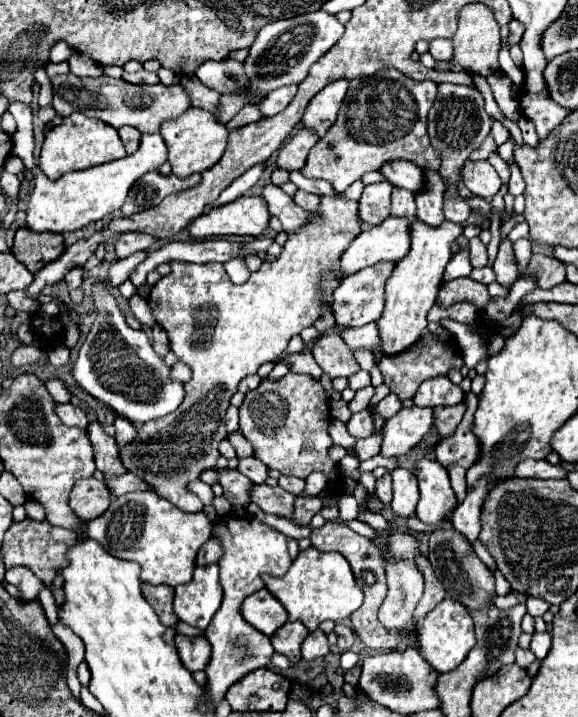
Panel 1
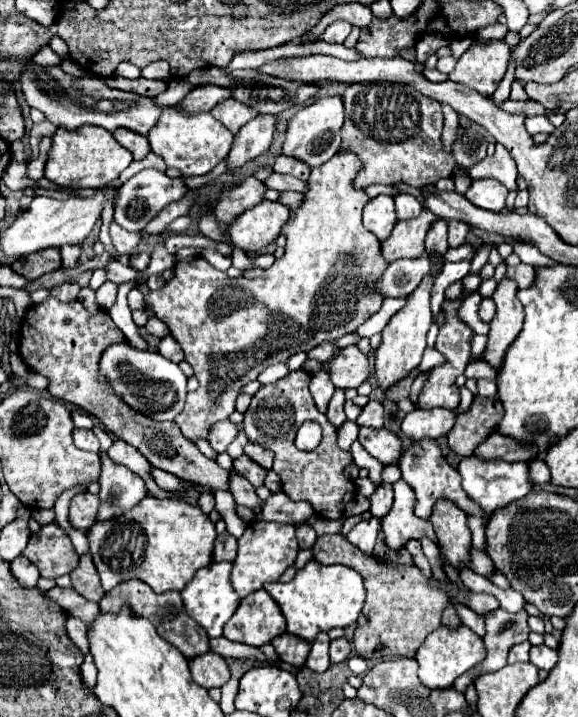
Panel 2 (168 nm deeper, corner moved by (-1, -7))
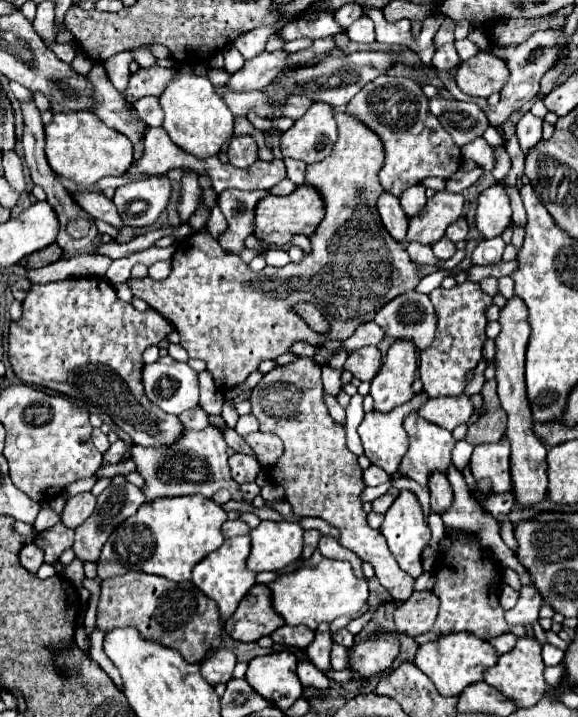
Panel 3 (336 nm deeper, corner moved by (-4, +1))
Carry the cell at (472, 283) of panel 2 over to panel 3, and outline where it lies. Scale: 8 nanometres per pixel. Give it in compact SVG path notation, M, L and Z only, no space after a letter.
M469 280L453 286L451 290L435 288L429 298L435 306L439 322L433 346L429 346L429 350L419 350L419 376L423 390L427 396L459 396L465 390L467 372L477 368L483 360L483 344L487 340L485 310L493 304L493 300L479 284Z

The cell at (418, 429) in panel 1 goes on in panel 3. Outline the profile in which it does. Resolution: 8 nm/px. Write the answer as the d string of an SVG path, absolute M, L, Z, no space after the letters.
M465 394L441 396L441 398L429 398L419 408L419 416L423 416L425 420L429 420L445 430L453 430L455 426L465 424L471 418L473 410L475 410L475 406L473 406L471 398L467 398Z

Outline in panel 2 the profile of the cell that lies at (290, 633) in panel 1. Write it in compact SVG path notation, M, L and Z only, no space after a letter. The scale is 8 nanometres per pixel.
M286 632L286 634L280 634L278 638L274 638L270 644L274 646L274 650L276 650L276 654L280 656L282 662L296 666L296 668L302 668L306 664L306 658L308 658L308 652L310 652L308 640Z

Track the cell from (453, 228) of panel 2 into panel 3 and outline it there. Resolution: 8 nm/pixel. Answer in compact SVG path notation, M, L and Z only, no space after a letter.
M459 218L457 222L453 222L449 228L447 228L447 232L445 232L445 236L451 240L451 242L461 242L461 240L465 240L465 236L467 236L467 222L463 220L463 218Z

